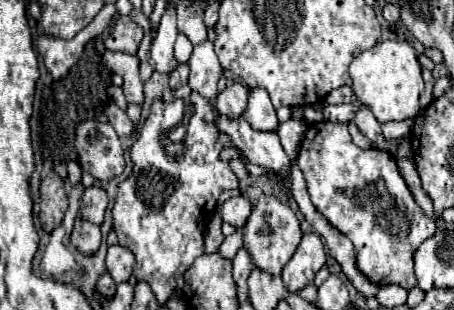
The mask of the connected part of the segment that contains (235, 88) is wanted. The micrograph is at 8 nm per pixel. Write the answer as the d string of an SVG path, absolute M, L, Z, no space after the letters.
M232 83L228 85L222 93L218 93L216 99L216 109L226 115L228 119L236 119L244 115L244 107L246 107L246 89L240 83Z

